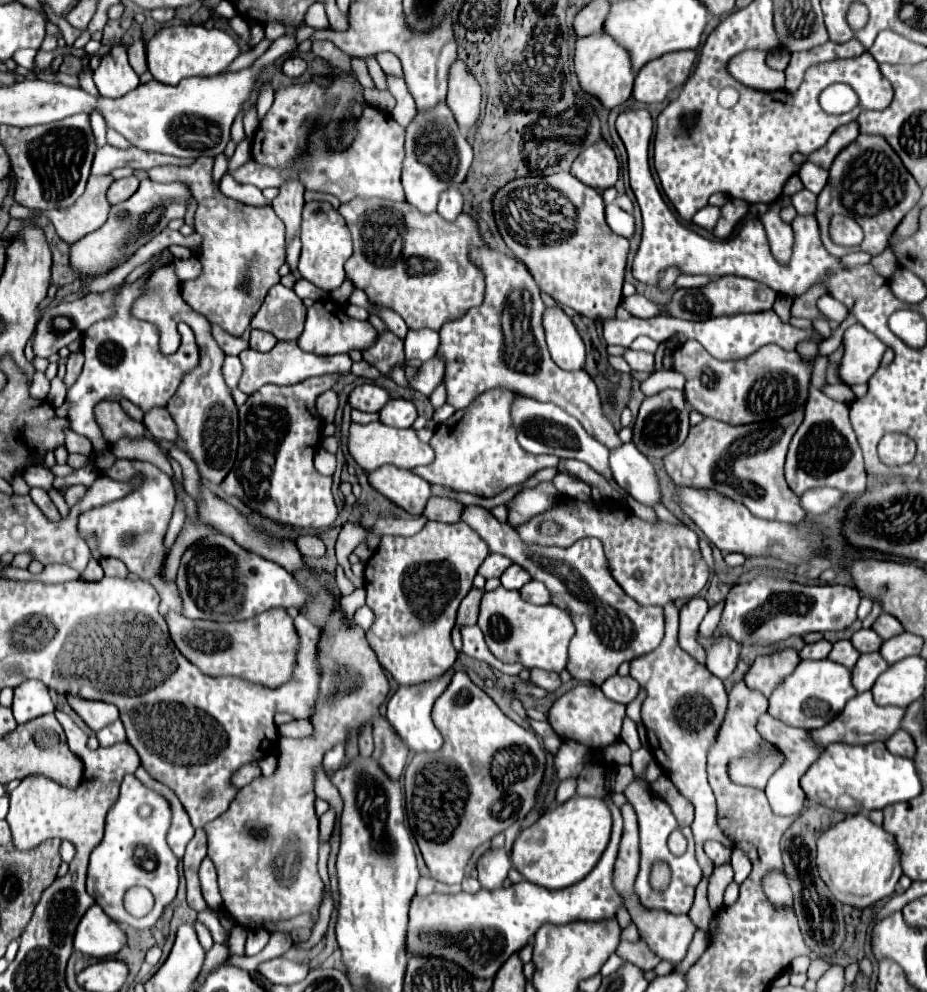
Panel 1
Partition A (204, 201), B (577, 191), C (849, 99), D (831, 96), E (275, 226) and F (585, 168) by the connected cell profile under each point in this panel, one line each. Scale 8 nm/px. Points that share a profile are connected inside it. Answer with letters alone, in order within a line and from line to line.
A E
B
C D
F

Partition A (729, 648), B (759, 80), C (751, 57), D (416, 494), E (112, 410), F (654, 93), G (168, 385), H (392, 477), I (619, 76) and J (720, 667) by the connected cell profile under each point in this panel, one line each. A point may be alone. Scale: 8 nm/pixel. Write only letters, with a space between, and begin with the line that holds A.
A J
B C
D H
E
F
G
I

